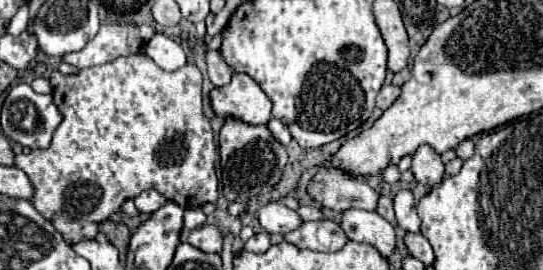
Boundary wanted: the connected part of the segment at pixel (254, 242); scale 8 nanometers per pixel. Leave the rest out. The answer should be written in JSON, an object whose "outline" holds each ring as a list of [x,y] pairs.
{"outline":[[[255,233],[247,243],[245,243],[245,249],[251,251],[251,253],[265,253],[267,249],[271,247],[271,241],[269,241],[269,235],[267,233]]]}

